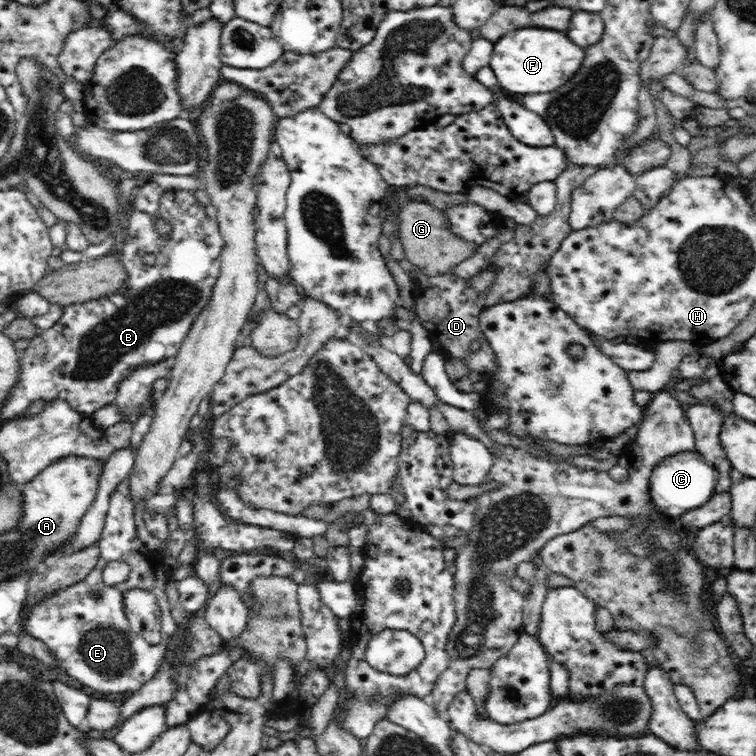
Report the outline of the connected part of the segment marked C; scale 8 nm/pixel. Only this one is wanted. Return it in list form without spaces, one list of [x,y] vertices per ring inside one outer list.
[[[697,451],[676,453],[663,458],[653,468],[649,478],[649,494],[652,495],[660,512],[671,518],[704,506],[715,493],[718,479],[718,469],[708,464],[702,453]]]

